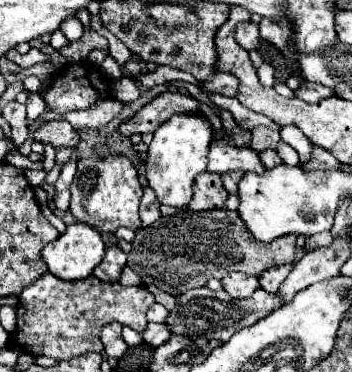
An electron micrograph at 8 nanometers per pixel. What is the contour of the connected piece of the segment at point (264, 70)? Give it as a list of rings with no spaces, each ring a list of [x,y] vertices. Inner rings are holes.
[[[264,61],[260,67],[257,69],[257,74],[260,80],[260,83],[268,88],[273,88],[275,85],[275,68]],[[260,73],[261,77],[260,77]]]

